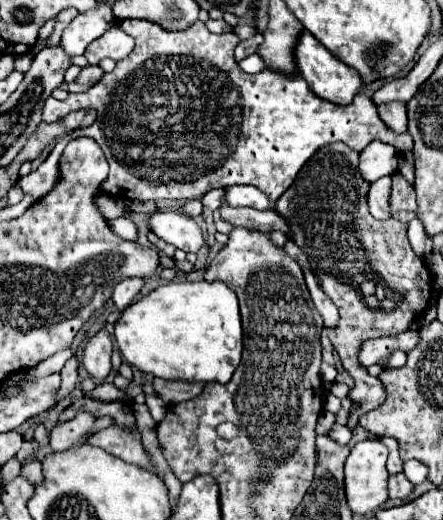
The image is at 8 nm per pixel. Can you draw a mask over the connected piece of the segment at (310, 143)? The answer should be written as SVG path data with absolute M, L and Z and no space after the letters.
M124 19L122 31L136 39L134 51L116 63L112 73L106 73L94 87L84 93L70 93L64 101L54 97L46 99L42 119L52 123L76 109L96 109L98 117L90 127L72 131L66 139L56 143L48 159L32 173L20 177L20 187L34 199L42 199L59 181L60 155L74 137L92 137L108 157L110 175L104 181L104 193L120 199L156 201L156 199L200 199L208 189L226 185L254 185L268 195L270 203L294 183L300 167L322 145L342 141L354 151L362 151L370 141L378 139L394 145L400 153L412 149L412 137L408 133L390 131L376 113L376 105L366 95L356 95L348 105L334 105L318 99L306 81L296 73L274 71L264 67L260 73L244 73L236 59L234 47L240 41L234 33L214 35L202 21L196 21L184 31L164 31L146 19Z

